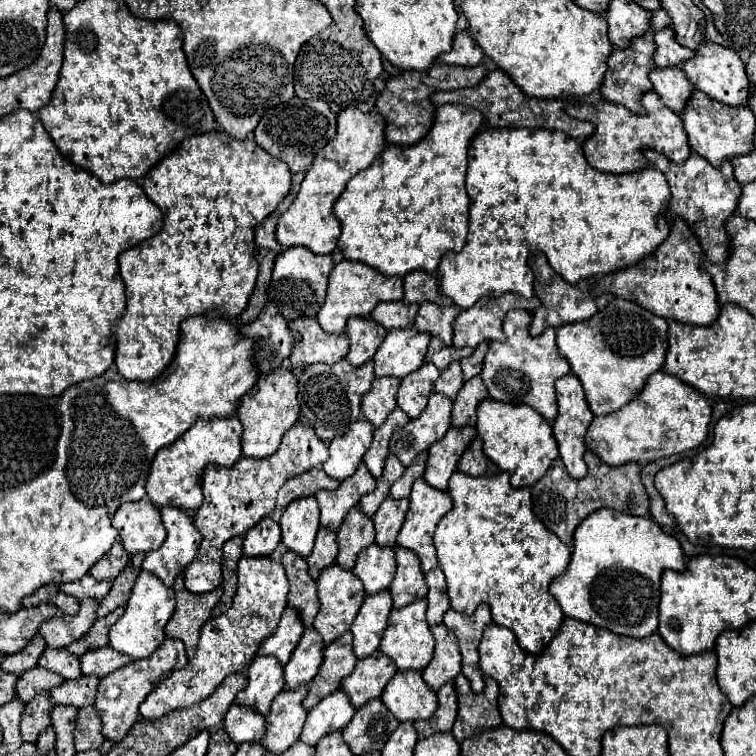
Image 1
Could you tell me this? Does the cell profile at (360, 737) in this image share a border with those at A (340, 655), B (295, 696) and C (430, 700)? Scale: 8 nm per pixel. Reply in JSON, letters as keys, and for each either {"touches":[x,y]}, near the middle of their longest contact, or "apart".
{"A":"apart","B":"apart","C":{"touches":[389,710]}}

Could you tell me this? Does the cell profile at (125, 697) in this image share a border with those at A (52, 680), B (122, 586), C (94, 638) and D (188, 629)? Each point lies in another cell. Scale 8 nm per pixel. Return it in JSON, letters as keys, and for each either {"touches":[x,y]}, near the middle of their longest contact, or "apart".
{"A":"apart","B":"apart","C":"apart","D":{"touches":[183,645]}}

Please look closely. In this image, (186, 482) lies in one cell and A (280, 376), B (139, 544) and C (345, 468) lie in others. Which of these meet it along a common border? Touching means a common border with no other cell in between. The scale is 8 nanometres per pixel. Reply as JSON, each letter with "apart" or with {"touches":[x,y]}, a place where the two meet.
{"A":{"touches":[241,434]},"B":{"touches":[152,502]},"C":"apart"}

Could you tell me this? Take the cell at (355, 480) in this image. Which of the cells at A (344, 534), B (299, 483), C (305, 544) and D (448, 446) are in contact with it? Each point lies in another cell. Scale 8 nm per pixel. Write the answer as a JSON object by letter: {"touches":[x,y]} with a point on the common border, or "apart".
{"A":{"touches":[345,516]},"B":{"touches":[327,489]},"C":{"touches":[318,508]},"D":"apart"}

